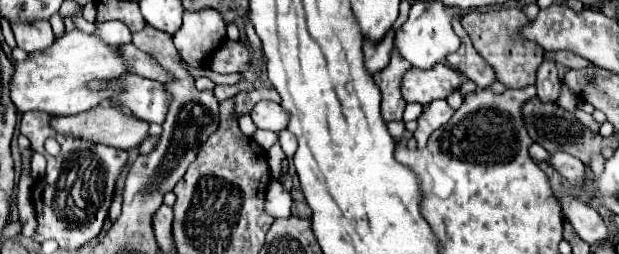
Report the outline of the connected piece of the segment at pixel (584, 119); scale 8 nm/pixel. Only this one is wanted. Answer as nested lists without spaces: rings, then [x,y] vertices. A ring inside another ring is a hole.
[[[576,108],[575,110],[575,117],[585,128],[588,128],[594,133],[599,133],[600,124],[598,124],[592,117],[592,115],[584,112],[583,110]]]

